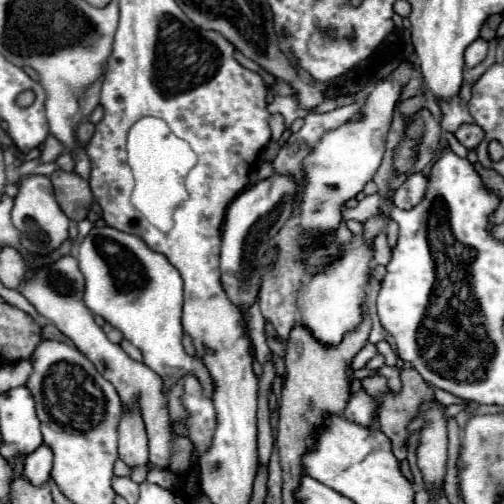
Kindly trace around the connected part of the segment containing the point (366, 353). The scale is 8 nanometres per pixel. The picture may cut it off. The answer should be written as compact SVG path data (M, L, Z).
M366 344L356 356L354 356L354 362L352 362L352 368L354 370L360 370L360 368L364 368L364 364L372 358L376 354L376 348L374 348L374 344Z

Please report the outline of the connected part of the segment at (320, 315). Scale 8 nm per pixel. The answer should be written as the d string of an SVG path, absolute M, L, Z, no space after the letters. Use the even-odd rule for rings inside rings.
M382 216L370 218L364 224L364 234L354 236L352 242L344 246L342 258L334 260L332 264L326 266L322 274L316 274L310 278L310 282L302 284L300 294L298 294L298 308L300 308L298 322L304 324L322 344L330 344L330 346L338 344L346 332L354 330L362 322L360 308L366 300L364 286L368 282L370 262L372 262L370 244L374 236L382 230L384 230L384 218Z

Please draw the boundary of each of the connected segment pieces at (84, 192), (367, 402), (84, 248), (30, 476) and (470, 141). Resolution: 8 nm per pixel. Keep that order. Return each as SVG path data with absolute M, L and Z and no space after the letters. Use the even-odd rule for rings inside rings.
M56 170L50 176L54 186L54 196L62 212L74 220L80 222L86 218L90 206L92 206L92 192L84 178L80 178L76 172L64 172Z
M364 390L358 394L350 396L342 416L348 418L350 422L356 422L360 426L372 426L374 424L374 410L376 410L376 400L372 400Z
M94 226L80 244L78 264L86 278L86 288L84 288L86 306L92 310L92 314L102 316L106 322L116 326L124 334L126 340L130 340L136 348L140 348L140 352L144 354L144 364L164 378L166 390L180 376L194 374L200 380L202 388L208 394L212 394L212 380L210 380L206 366L202 364L200 358L188 356L182 348L182 334L184 334L184 330L182 330L182 278L180 278L180 272L166 260L166 256L150 250L148 244L134 234L126 234L126 232L120 232L110 226L104 226L104 228ZM100 240L108 240L108 242L112 240L120 246L120 250L116 254L106 254L106 250L100 244L96 244Z
M40 446L34 450L30 456L24 458L22 464L22 478L28 480L32 486L42 486L50 478L50 468L52 468L52 452L48 446Z
M464 124L456 130L456 138L462 146L466 146L468 150L476 150L476 146L482 142L484 138L484 132L480 126L476 124Z

